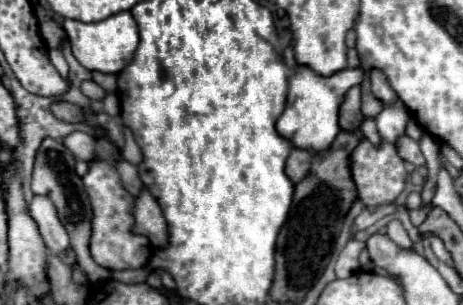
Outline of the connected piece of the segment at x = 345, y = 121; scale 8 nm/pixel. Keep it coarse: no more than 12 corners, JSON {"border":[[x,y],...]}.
{"border":[[360,86],[344,94],[340,128],[354,130],[360,118]]}

